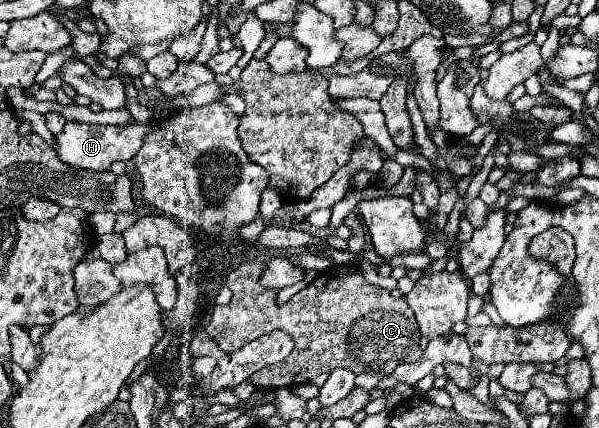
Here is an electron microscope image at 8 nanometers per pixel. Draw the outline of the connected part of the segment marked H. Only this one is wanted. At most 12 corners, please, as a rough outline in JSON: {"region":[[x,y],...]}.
{"region":[[68,121],[60,161],[108,171],[138,153],[150,123]]}

